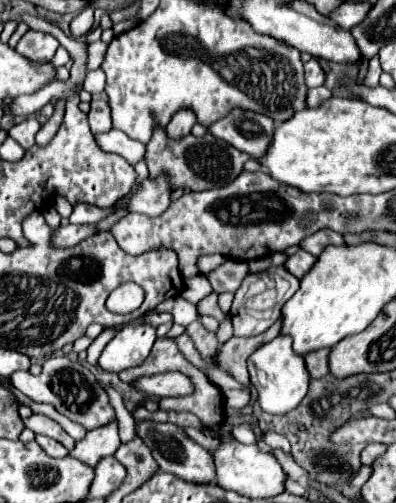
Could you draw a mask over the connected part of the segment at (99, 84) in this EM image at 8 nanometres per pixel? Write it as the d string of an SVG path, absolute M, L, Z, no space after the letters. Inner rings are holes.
M94 70L94 72L88 72L86 74L86 80L84 80L84 90L88 90L90 94L98 94L102 92L106 86L106 76L102 70Z

